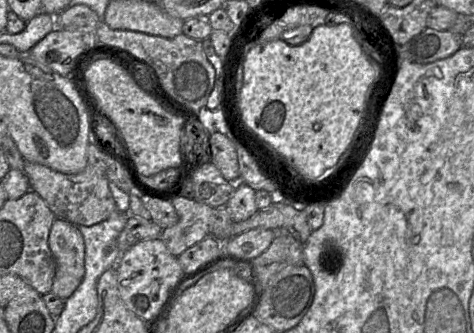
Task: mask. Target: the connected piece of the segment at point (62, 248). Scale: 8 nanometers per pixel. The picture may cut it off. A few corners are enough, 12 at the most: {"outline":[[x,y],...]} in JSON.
{"outline":[[56,217],[51,292],[66,300],[85,274],[84,238]]}

